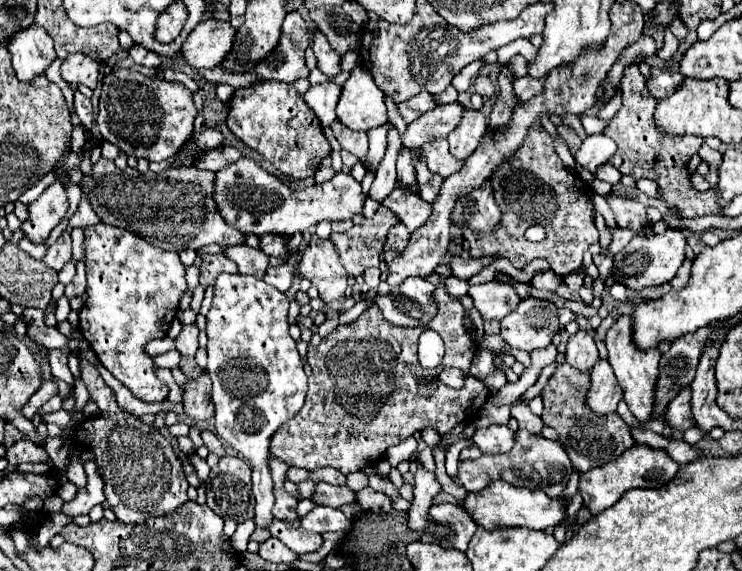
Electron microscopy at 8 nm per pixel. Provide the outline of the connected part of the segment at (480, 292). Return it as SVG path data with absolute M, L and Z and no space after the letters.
M493 280L489 284L471 286L469 296L473 298L473 304L481 312L483 320L505 318L509 312L513 312L513 308L517 308L517 304L521 300L511 286L497 282L497 280Z

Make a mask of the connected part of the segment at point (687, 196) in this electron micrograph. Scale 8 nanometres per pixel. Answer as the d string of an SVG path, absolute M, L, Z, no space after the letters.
M637 56L633 64L625 68L621 86L623 86L623 106L621 110L609 120L609 126L605 128L605 134L617 142L617 152L611 158L611 164L621 172L629 174L635 180L649 178L659 184L659 202L667 204L669 210L677 212L681 218L695 218L695 216L707 216L707 214L723 214L723 208L719 204L717 192L707 190L699 192L691 186L691 176L687 172L689 158L701 148L703 138L701 136L675 136L661 132L655 126L655 106L657 100L651 96L647 88L647 80L639 71L639 64L645 60L645 56Z

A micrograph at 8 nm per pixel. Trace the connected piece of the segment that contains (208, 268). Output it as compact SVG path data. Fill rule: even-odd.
M205 254L203 262L201 262L201 276L199 282L207 288L213 286L213 280L217 280L217 276L221 272L229 272L229 274L237 274L237 264L233 260L229 260L225 254Z

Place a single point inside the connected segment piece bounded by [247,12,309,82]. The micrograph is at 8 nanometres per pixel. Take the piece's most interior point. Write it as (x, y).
(286, 63)

